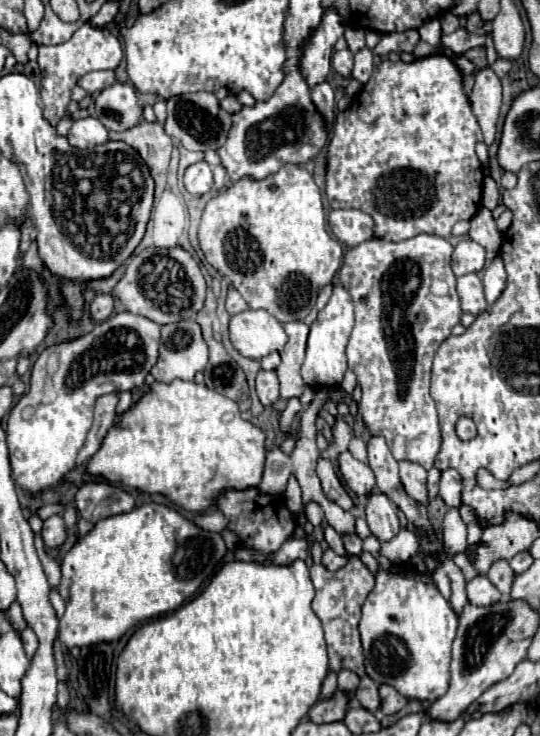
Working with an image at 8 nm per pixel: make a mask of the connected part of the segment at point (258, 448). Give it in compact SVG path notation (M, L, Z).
M175 379L169 385L155 381L137 403L119 415L119 421L111 425L101 447L97 449L97 455L85 463L85 471L89 475L101 475L109 483L121 483L145 493L161 493L171 503L187 511L205 511L223 489L247 489L259 485L263 461L265 433L241 419L235 401L207 389L205 385Z

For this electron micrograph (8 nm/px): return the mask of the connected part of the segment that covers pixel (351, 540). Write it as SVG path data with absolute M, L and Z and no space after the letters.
M353 533L353 535L341 535L343 539L343 545L345 545L345 551L349 555L359 555L363 549L361 549L361 539Z

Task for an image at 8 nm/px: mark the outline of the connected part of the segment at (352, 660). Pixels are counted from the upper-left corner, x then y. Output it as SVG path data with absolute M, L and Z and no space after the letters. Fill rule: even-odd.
M351 557L345 567L331 573L323 565L313 565L309 569L311 581L315 585L315 599L313 599L313 611L323 623L325 629L325 641L329 651L329 669L339 671L341 667L347 667L355 671L359 677L365 675L363 667L363 649L359 641L359 621L361 621L361 607L375 587L375 577L369 573L369 569L359 561L359 557Z

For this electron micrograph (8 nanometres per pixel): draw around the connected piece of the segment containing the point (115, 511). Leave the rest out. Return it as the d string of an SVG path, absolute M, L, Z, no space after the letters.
M87 483L75 495L79 515L91 523L105 517L127 513L135 507L135 501L123 489L109 483Z

